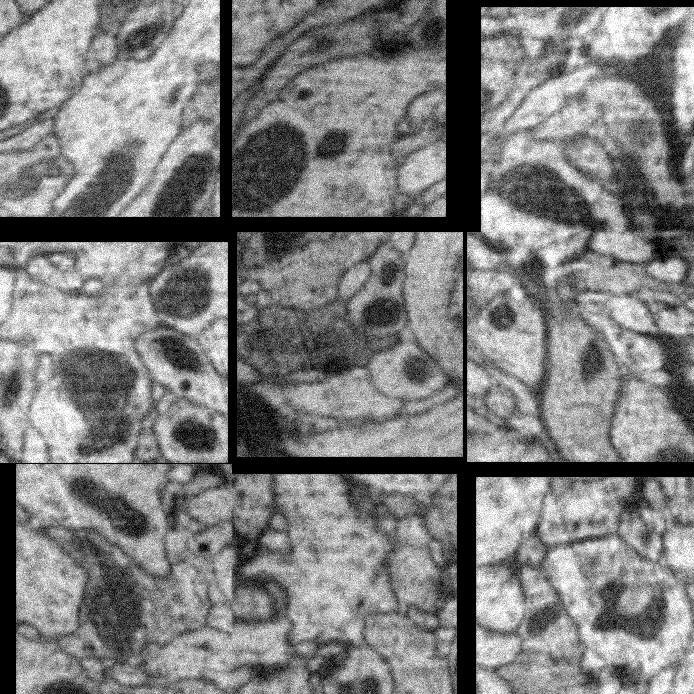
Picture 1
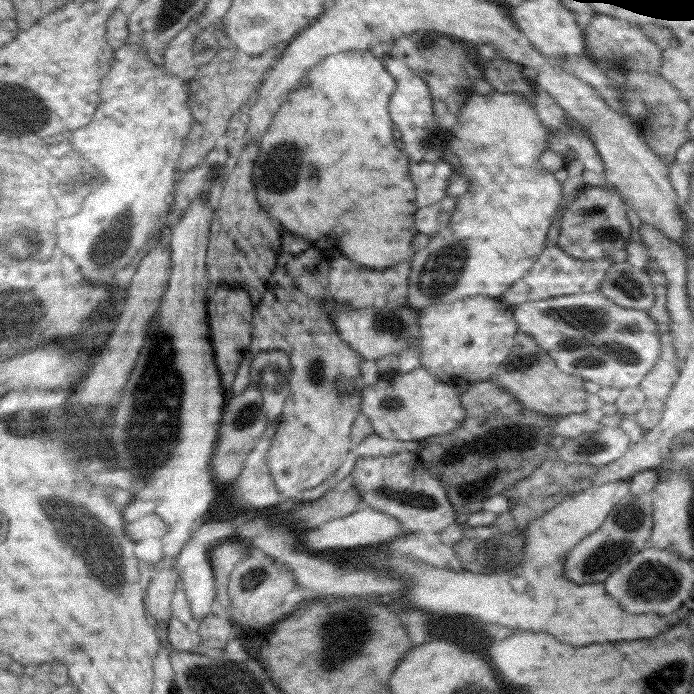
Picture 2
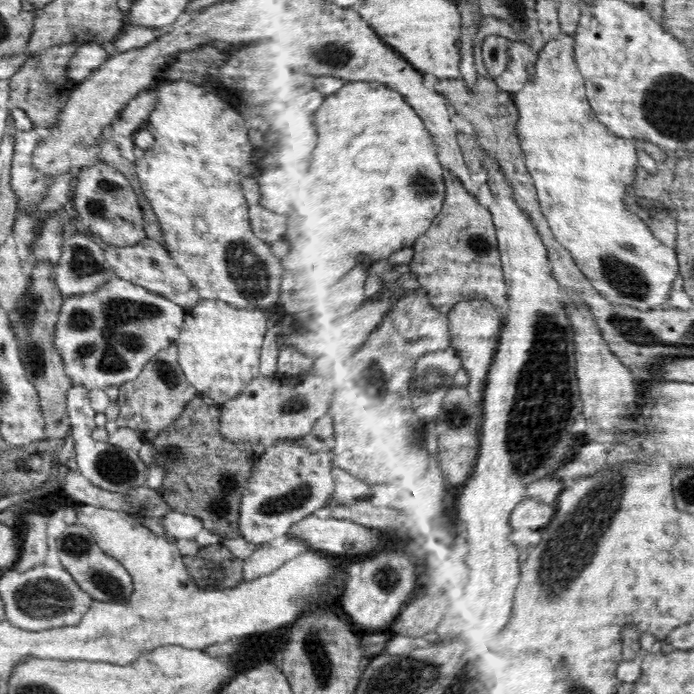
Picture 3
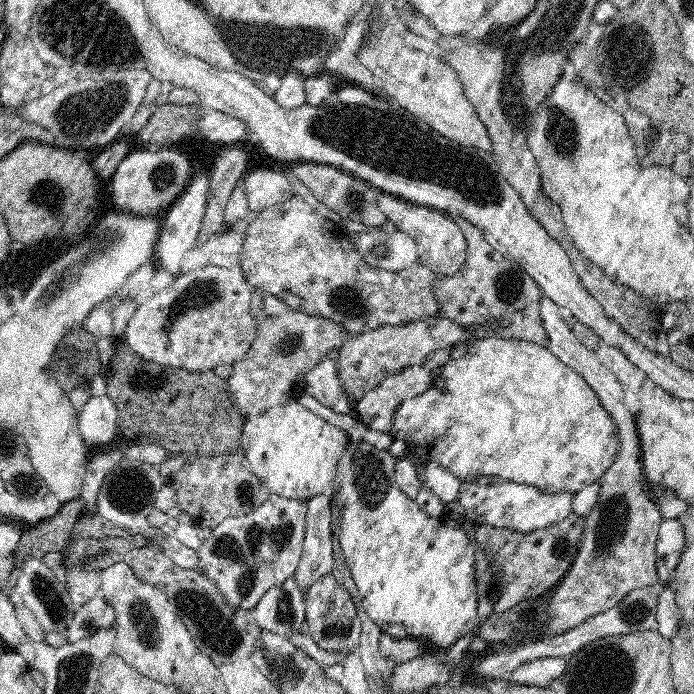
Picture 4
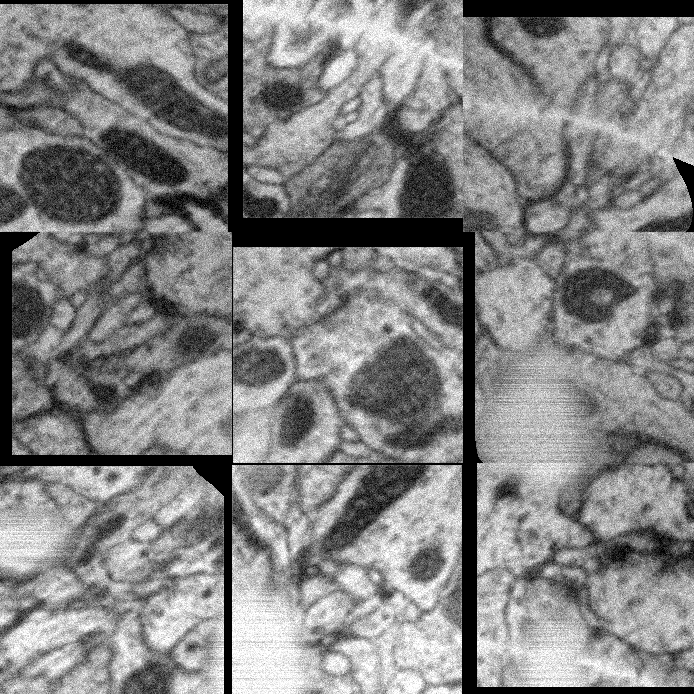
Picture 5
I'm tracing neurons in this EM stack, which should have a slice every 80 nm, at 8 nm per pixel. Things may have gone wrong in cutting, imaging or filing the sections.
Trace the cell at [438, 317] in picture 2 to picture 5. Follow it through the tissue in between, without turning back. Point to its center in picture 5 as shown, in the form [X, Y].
[245, 447]

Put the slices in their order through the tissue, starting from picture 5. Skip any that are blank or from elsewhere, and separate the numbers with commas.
5, 1, 2, 3, 4

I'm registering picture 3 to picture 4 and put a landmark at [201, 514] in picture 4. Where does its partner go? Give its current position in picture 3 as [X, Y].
[126, 397]

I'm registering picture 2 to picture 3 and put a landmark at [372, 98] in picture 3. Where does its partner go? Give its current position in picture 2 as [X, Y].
[334, 67]

